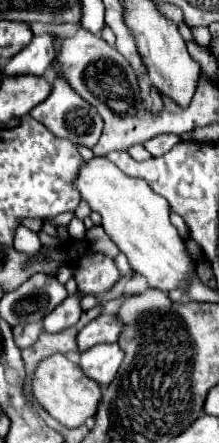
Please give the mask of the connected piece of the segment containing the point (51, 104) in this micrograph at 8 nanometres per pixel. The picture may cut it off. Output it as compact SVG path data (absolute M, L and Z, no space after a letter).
M55 77L53 83L53 93L41 103L37 105L37 109L31 111L31 117L37 119L39 123L43 123L55 137L61 139L69 139L77 145L85 145L89 149L93 149L101 137L101 129L103 129L103 121L99 117L99 113L85 101L81 101L81 97L61 79Z

